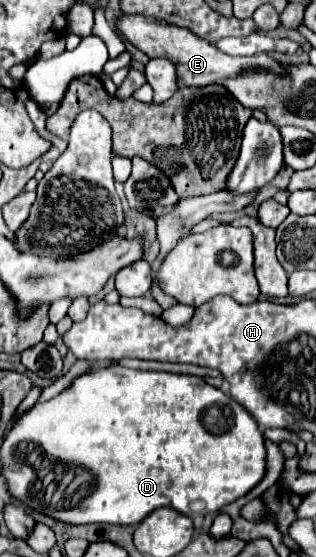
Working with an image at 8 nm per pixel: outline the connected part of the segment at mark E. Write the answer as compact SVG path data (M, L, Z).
M122 16L118 20L118 28L120 32L142 52L146 52L150 58L166 58L176 66L176 76L178 76L178 88L184 86L208 86L208 84L216 84L222 82L224 78L236 76L238 72L244 72L246 68L266 68L266 70L274 70L274 72L284 72L280 62L274 58L268 58L266 54L260 56L252 56L252 58L234 58L228 56L224 52L218 52L212 44L206 44L206 40L202 40L200 36L196 36L192 30L188 28L180 28L150 16Z

